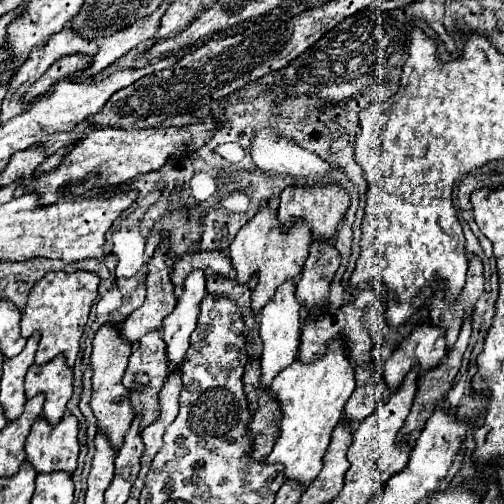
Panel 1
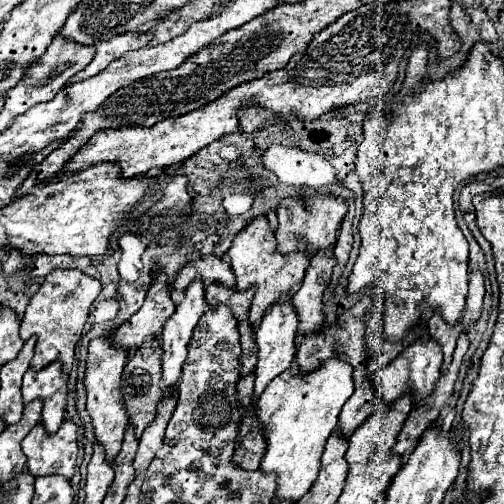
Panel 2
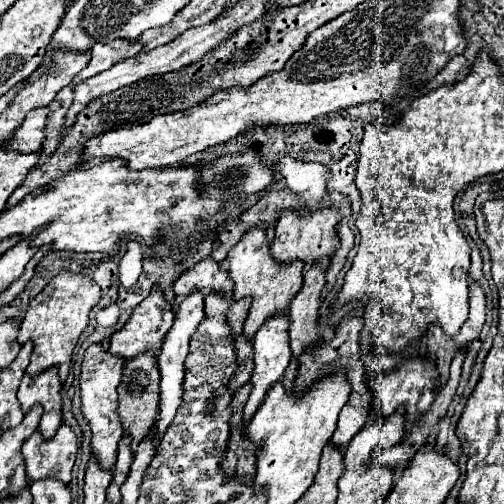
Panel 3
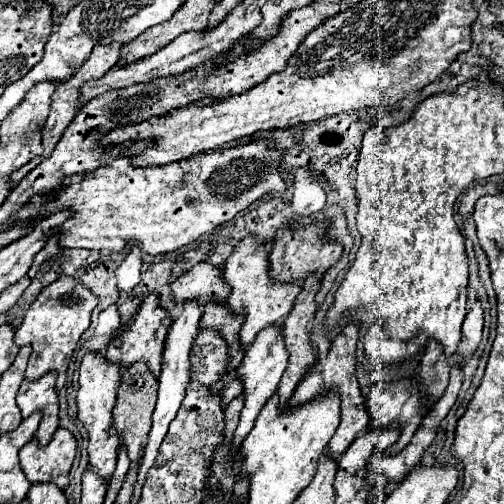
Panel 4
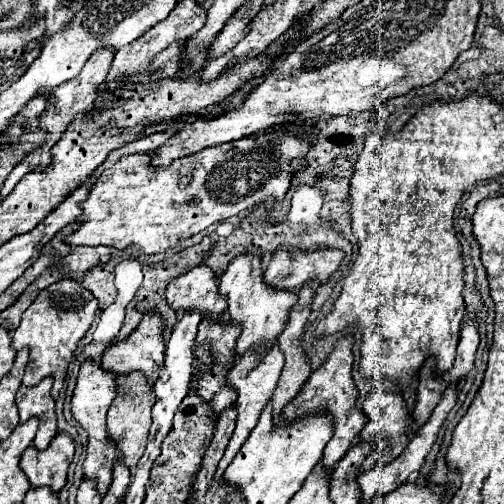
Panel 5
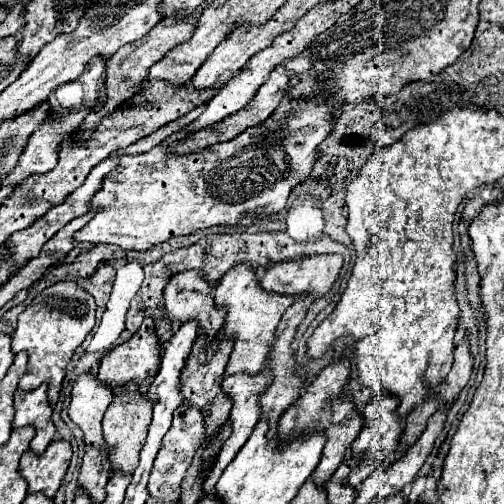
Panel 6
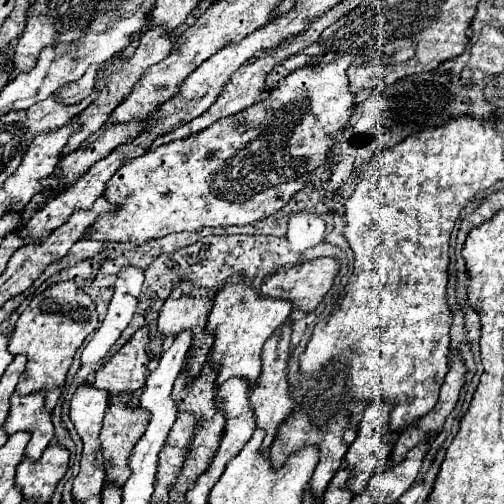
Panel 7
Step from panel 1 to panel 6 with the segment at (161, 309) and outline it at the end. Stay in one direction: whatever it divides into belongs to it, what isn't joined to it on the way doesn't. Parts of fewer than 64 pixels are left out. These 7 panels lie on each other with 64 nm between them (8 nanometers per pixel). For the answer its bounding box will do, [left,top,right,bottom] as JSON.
[98,318,160,390]

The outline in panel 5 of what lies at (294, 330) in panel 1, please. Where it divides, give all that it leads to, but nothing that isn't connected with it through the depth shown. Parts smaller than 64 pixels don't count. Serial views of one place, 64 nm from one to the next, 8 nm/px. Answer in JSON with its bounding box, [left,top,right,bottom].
[214,342,284,482]

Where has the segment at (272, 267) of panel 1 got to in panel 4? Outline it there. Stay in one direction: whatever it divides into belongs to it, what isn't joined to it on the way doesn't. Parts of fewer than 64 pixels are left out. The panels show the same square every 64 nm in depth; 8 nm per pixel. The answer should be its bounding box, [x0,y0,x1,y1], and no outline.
[224,236,300,348]

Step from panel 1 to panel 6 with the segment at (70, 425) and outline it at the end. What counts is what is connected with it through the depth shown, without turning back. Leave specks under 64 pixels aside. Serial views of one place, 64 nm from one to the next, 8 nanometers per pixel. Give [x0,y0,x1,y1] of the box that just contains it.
[20,440,72,498]

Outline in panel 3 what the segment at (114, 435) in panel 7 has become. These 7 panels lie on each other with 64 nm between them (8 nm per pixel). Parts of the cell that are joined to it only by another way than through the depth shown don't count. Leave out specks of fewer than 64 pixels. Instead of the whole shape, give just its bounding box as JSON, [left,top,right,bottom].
[118,356,160,452]

